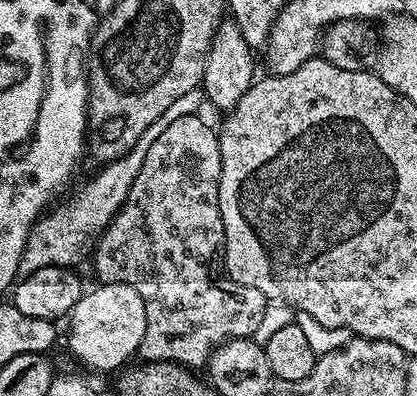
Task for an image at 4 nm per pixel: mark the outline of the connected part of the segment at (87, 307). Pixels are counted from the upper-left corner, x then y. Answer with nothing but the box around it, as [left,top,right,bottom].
[67,283,145,373]

